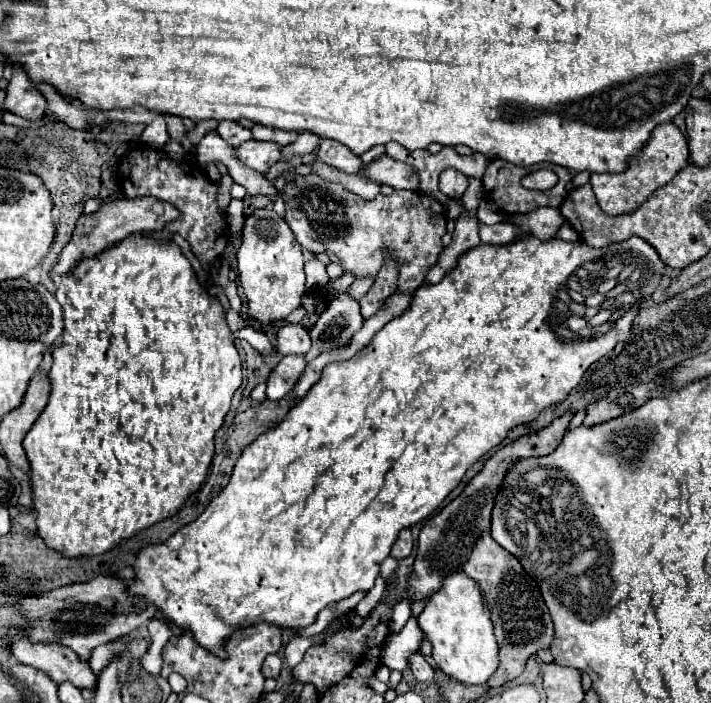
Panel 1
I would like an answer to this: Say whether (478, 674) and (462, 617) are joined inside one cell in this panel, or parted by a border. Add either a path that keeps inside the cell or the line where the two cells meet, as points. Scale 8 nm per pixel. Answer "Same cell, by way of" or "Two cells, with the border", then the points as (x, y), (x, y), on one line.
Same cell, by way of (465, 646)

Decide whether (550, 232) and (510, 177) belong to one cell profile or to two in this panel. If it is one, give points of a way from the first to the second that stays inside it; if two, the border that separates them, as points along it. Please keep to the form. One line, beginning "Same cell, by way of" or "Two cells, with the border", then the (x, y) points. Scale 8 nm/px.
Two cells, with the border (511, 215), (517, 213), (531, 212), (532, 210), (541, 207), (552, 207), (560, 209)

